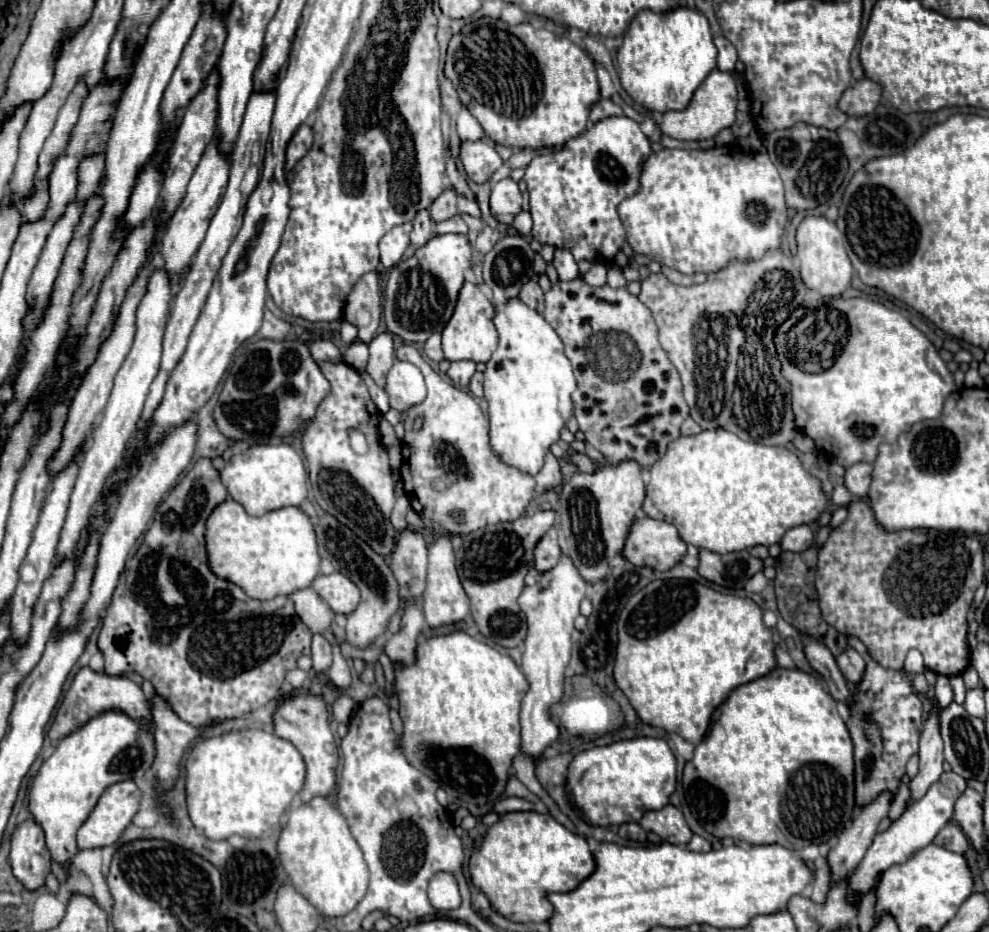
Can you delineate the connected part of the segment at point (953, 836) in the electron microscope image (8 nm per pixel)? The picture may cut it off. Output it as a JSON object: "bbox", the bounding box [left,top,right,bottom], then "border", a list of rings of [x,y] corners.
{"bbox":[934,822,968,854],"border":[[[950,822],[948,826],[944,826],[944,828],[940,830],[940,834],[936,836],[934,844],[942,846],[942,848],[946,848],[946,850],[950,850],[950,852],[958,852],[958,854],[962,854],[962,852],[968,850],[968,838],[966,838],[966,834],[964,834],[962,828],[960,828],[958,824],[954,824],[954,822]]]}

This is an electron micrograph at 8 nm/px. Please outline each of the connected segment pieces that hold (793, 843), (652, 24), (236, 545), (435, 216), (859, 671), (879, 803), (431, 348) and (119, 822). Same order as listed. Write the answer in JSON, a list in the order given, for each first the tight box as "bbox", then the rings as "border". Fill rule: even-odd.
[{"bbox":[682,668,854,848],"border":[[[774,668],[762,678],[756,678],[748,684],[734,688],[728,700],[720,706],[720,718],[712,724],[706,738],[696,746],[694,758],[686,762],[682,774],[682,786],[686,792],[686,800],[694,818],[704,826],[704,830],[716,838],[732,838],[748,844],[782,844],[786,848],[804,848],[810,844],[824,844],[832,836],[840,834],[846,822],[854,814],[854,744],[850,740],[850,732],[838,714],[836,700],[818,684],[818,680],[802,670],[786,670]]]},{"bbox":[618,6,716,114],"border":[[[682,6],[670,12],[638,12],[618,50],[618,68],[622,88],[636,104],[660,114],[684,110],[702,80],[716,68],[716,46],[706,16]]]},{"bbox":[206,498,320,600],"border":[[[228,498],[218,508],[214,508],[214,512],[206,522],[206,550],[208,550],[208,562],[212,572],[224,580],[234,582],[250,598],[256,600],[272,600],[278,594],[288,596],[300,588],[310,586],[320,572],[320,554],[318,554],[314,526],[310,518],[296,506],[280,508],[260,518],[254,518],[246,514],[246,510],[238,502]]]},{"bbox":[430,188,456,222],"border":[[[452,188],[444,190],[436,200],[434,204],[430,206],[430,218],[434,222],[444,222],[444,220],[450,220],[454,214],[456,214],[456,192]]]},{"bbox":[836,648,866,684],"border":[[[848,648],[842,656],[836,658],[836,662],[838,662],[838,668],[842,670],[842,674],[848,682],[860,684],[860,680],[864,676],[864,670],[866,670],[866,662],[854,648]]]},{"bbox":[828,792,894,880],"border":[[[882,792],[882,796],[866,804],[866,808],[862,808],[860,816],[850,824],[850,828],[846,828],[838,836],[838,844],[828,854],[828,864],[832,868],[834,880],[842,880],[842,876],[848,876],[856,870],[876,836],[880,820],[888,816],[892,798],[894,796],[890,796],[890,792]]]},{"bbox":[424,332,444,362],"border":[[[438,332],[426,340],[424,352],[426,352],[426,356],[428,356],[430,360],[434,360],[434,362],[444,360],[444,354],[442,354],[442,348],[440,348],[440,334],[438,334]]]},{"bbox":[78,780,140,848],"border":[[[122,780],[108,786],[106,792],[100,796],[96,808],[88,816],[88,820],[78,830],[78,848],[102,848],[114,844],[122,836],[126,826],[132,822],[138,808],[140,808],[140,788],[136,786],[134,780]]]}]

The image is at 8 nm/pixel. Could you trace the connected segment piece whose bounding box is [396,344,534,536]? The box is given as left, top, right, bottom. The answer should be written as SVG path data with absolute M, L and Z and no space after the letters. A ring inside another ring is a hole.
M404 344L396 350L398 360L406 360L416 364L424 378L426 378L426 386L428 386L428 396L422 404L412 406L406 412L406 434L402 438L402 466L400 466L400 476L402 476L402 484L406 490L406 496L412 504L412 508L426 520L432 524L440 524L448 534L452 536L466 536L470 532L476 532L478 528L484 528L488 524L500 524L500 522L514 522L518 520L530 500L534 498L534 478L528 474L518 472L512 466L502 464L502 460L492 452L490 444L488 444L488 418L484 418L478 402L464 390L456 388L454 384L446 382L438 372L434 372L430 368L430 364L426 362L426 358L418 352L416 346L412 344ZM422 418L422 428L414 430L414 420ZM452 510L462 510L464 512L464 522L458 524L456 520L450 518Z

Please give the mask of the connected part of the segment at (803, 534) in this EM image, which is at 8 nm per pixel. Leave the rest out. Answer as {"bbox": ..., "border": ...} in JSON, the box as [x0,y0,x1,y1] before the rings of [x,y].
{"bbox":[780,526,814,552],"border":[[[796,526],[788,530],[780,542],[782,550],[790,550],[790,552],[802,552],[812,544],[814,544],[814,532],[810,526]]]}

